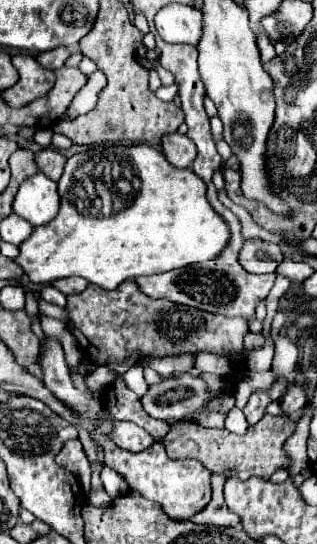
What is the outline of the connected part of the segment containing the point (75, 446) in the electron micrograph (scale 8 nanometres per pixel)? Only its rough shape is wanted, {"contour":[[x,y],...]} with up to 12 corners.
{"contour":[[78,439],[66,441],[56,463],[90,491],[90,463]]}

